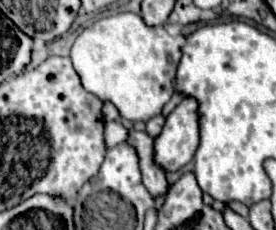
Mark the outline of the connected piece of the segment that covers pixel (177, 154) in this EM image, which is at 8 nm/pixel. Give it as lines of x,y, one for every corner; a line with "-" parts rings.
182,100
172,114
160,136
154,140
154,164
166,172
176,172
186,166
198,148
198,114
196,100

